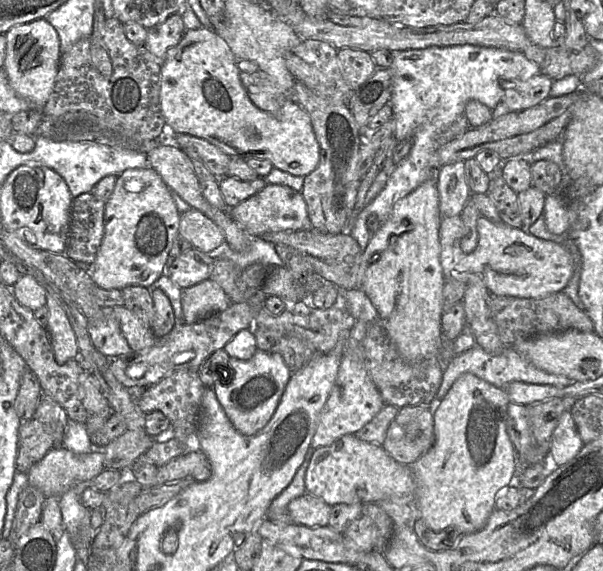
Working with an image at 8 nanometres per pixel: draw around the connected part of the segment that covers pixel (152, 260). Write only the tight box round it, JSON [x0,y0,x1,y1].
[90,168,180,291]

